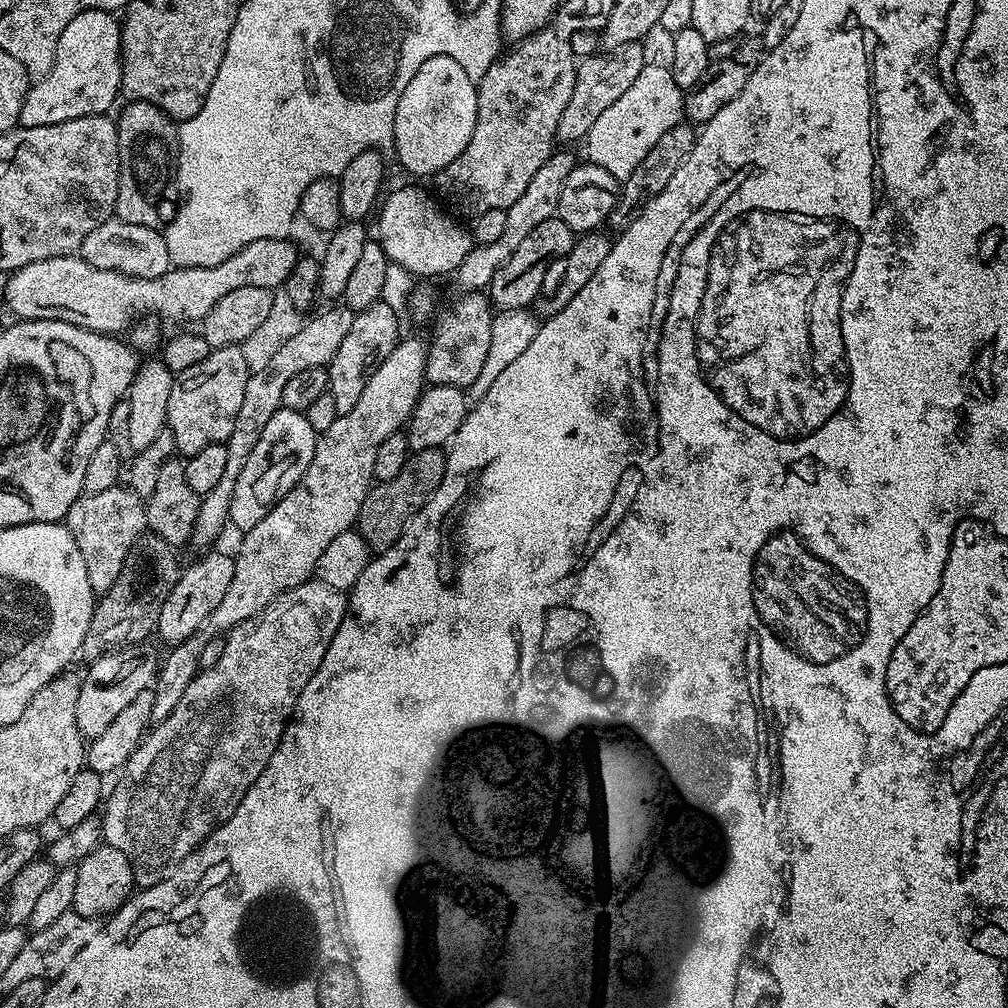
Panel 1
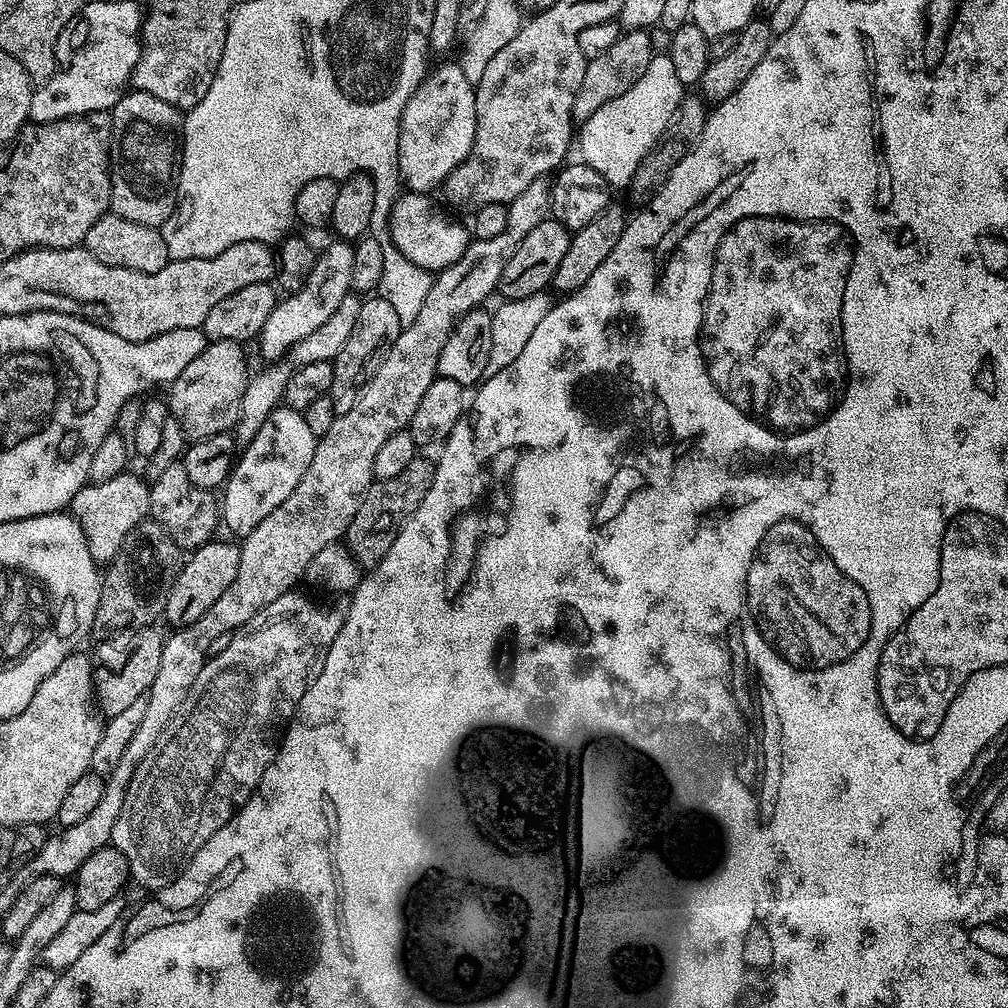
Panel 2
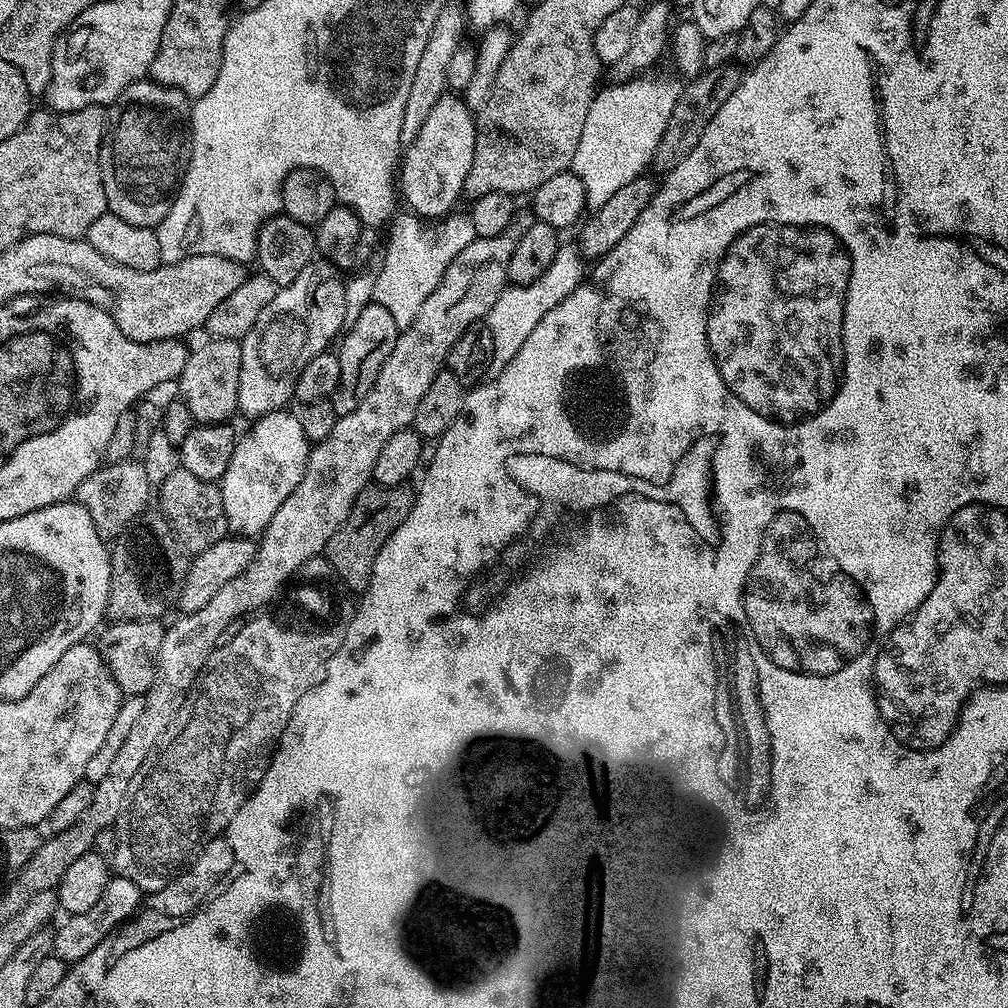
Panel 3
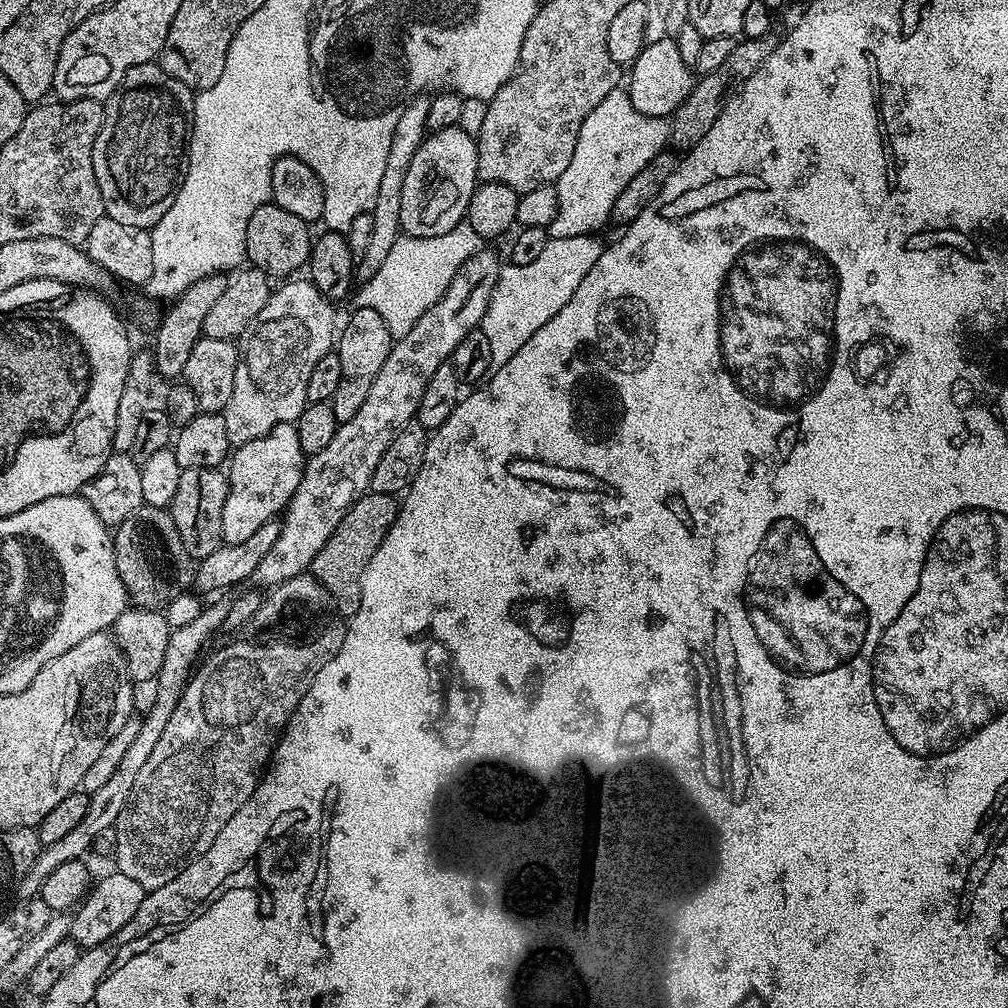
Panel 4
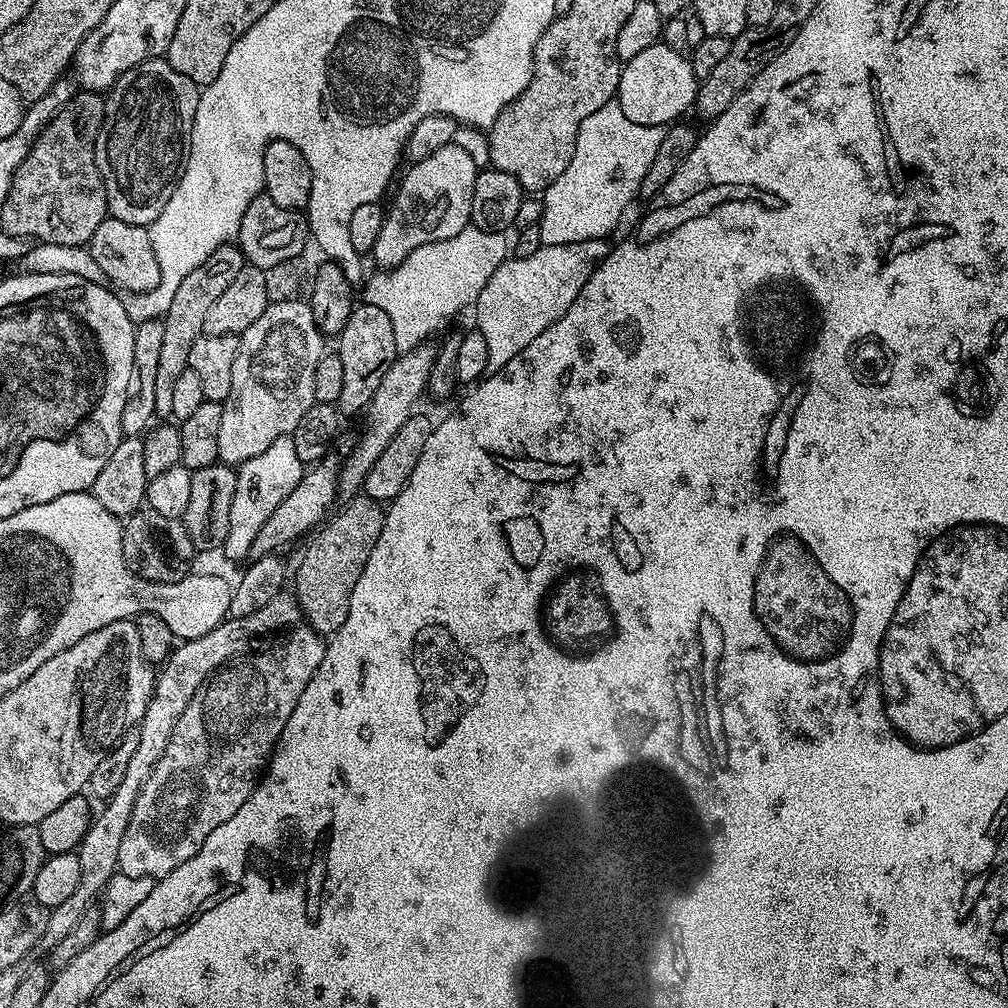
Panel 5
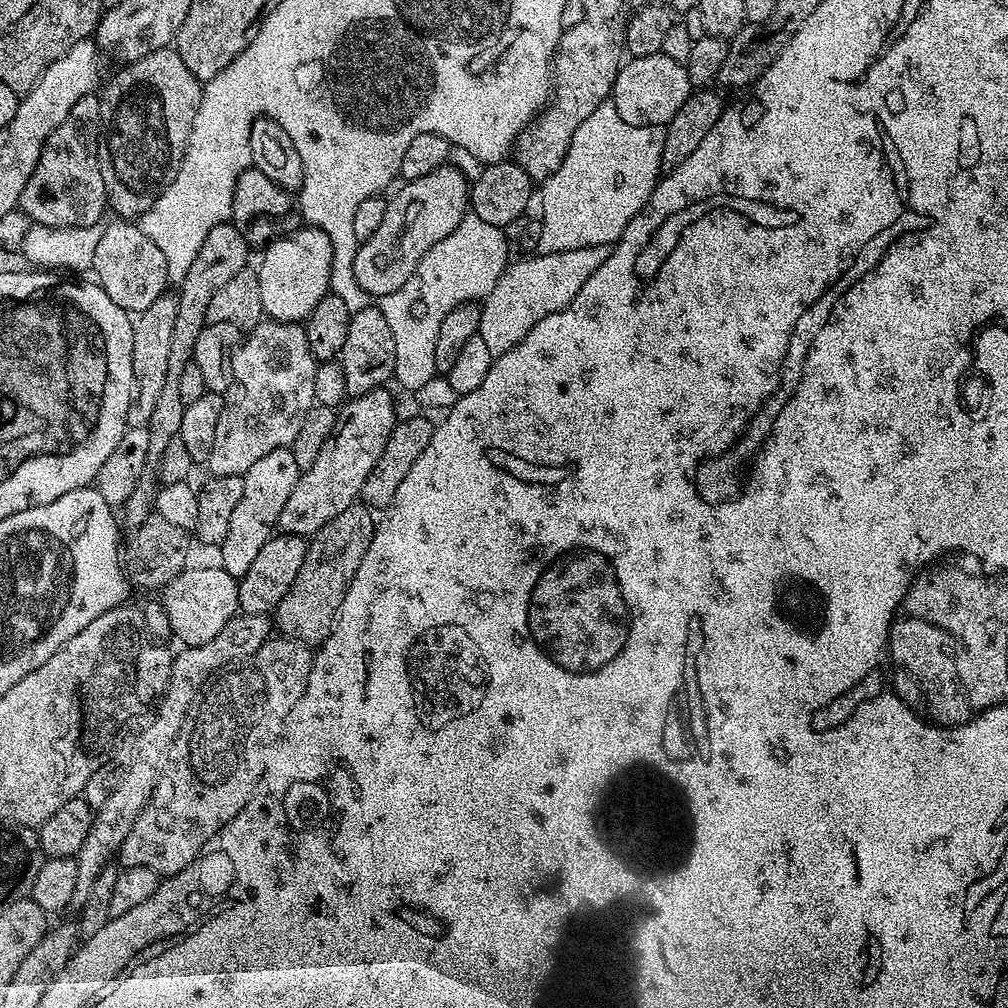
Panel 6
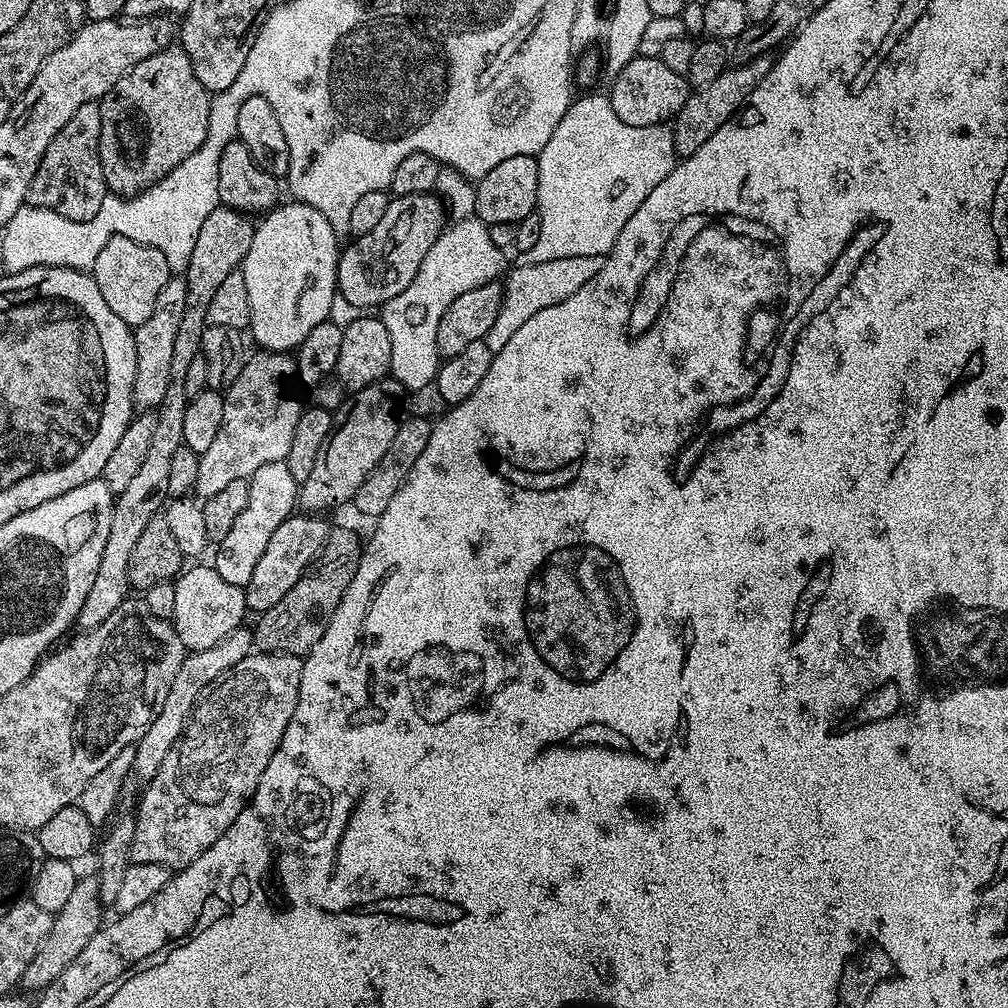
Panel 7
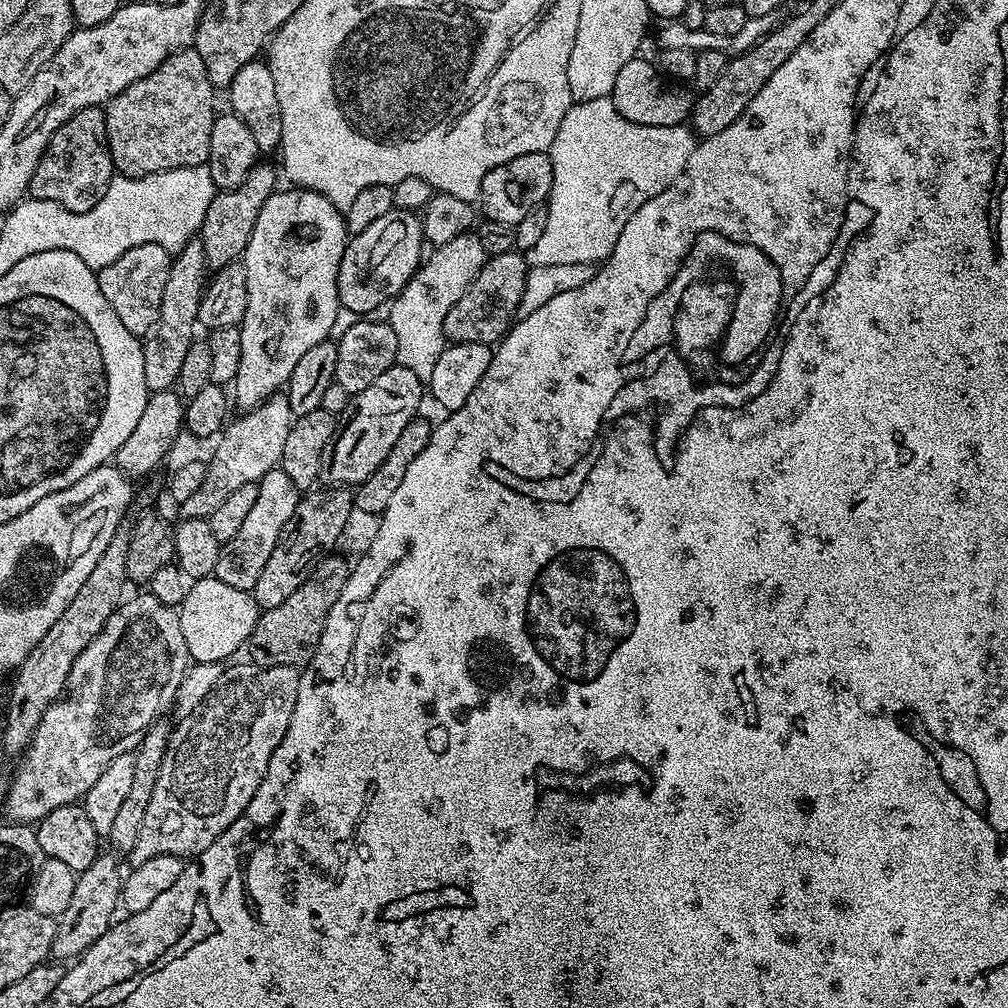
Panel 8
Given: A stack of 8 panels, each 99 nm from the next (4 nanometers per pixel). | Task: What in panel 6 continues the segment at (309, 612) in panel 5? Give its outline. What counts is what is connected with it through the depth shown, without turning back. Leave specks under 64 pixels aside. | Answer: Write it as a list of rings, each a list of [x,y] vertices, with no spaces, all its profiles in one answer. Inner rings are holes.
[[[363,503],[352,504],[338,518],[330,518],[322,530],[308,540],[306,558],[302,562],[302,570],[298,570],[298,578],[294,578],[294,586],[286,590],[286,598],[278,602],[274,613],[274,624],[279,635],[284,638],[301,640],[309,646],[319,646],[332,633],[332,624],[336,620],[338,610],[342,606],[342,598],[346,598],[346,590],[358,574],[358,566],[362,566],[362,558],[366,558],[366,550],[370,550],[372,535],[376,532],[377,521],[372,520],[373,513]]]

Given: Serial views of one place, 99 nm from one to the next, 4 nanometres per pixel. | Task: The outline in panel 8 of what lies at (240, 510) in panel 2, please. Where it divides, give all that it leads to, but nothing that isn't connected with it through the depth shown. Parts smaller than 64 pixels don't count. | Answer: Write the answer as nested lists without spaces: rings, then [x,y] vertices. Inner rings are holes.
[[[279,466],[270,469],[258,482],[258,498],[242,522],[242,527],[238,529],[238,534],[223,541],[214,573],[216,577],[226,582],[226,586],[234,586],[234,590],[251,592],[254,582],[258,582],[262,569],[266,567],[266,562],[274,551],[278,534],[282,534],[282,526],[290,522],[290,514],[294,514],[294,506],[298,506],[301,495],[294,482],[286,478]]]

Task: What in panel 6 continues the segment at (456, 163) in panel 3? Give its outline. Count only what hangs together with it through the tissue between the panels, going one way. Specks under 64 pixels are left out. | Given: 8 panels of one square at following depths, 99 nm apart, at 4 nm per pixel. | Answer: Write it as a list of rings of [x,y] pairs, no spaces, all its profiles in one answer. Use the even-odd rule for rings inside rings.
[[[445,166],[426,174],[426,178],[407,181],[390,196],[386,206],[386,215],[382,217],[382,223],[378,230],[370,234],[370,238],[363,241],[357,247],[356,257],[352,263],[352,279],[355,287],[364,292],[369,292],[373,298],[379,298],[386,294],[394,294],[416,273],[418,262],[446,234],[450,234],[462,222],[470,208],[470,181],[453,166]]]

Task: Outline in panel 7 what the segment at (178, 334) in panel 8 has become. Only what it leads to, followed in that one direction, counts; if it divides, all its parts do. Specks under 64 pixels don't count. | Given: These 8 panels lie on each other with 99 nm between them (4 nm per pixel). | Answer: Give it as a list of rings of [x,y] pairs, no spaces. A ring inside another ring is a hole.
[[[169,275],[162,294],[154,306],[154,314],[134,329],[136,338],[136,369],[132,387],[132,407],[140,412],[152,412],[166,398],[166,386],[170,386],[170,366],[174,355],[174,338],[182,323],[182,310],[186,310],[186,282],[183,275]]]

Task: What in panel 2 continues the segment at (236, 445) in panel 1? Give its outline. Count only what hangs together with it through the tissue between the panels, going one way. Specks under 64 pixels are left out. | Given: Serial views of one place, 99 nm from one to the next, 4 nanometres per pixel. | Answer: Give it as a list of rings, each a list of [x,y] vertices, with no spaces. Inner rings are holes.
[[[349,294],[346,298],[342,298],[342,306],[338,306],[338,310],[334,310],[334,314],[330,314],[330,318],[322,326],[318,326],[318,330],[314,330],[314,334],[308,334],[302,342],[294,345],[290,353],[290,361],[292,360],[292,362],[289,364],[288,362],[271,363],[257,376],[255,373],[249,379],[246,390],[242,394],[240,420],[234,429],[234,435],[241,445],[246,445],[252,441],[254,434],[258,434],[258,430],[262,428],[262,422],[266,422],[268,415],[283,401],[286,382],[290,378],[293,368],[300,368],[306,362],[326,362],[336,359],[338,350],[342,350],[346,338],[350,338],[350,333],[354,330],[354,322],[358,322],[358,310],[361,303],[361,297],[356,294]]]

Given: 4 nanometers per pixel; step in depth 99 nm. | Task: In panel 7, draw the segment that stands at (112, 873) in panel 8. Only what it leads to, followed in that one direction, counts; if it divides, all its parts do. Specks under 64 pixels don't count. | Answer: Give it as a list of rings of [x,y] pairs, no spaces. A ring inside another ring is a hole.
[[[92,874],[90,876],[81,875],[77,879],[69,900],[62,905],[62,910],[54,913],[50,934],[46,934],[42,946],[38,946],[34,958],[30,958],[30,966],[26,966],[19,987],[21,989],[29,988],[29,990],[24,990],[36,994],[47,988],[49,984],[53,984],[58,978],[58,974],[62,974],[62,970],[66,970],[66,966],[70,962],[74,962],[74,958],[78,958],[78,954],[82,954],[82,950],[86,950],[90,938],[94,938],[94,934],[98,934],[103,921],[100,919],[103,918],[104,912],[106,912],[106,906],[100,901],[97,877]]]

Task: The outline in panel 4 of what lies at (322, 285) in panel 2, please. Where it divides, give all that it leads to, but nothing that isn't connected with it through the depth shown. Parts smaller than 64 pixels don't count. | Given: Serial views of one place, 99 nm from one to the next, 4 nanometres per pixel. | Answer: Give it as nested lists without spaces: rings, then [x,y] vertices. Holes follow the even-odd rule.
[[[300,278],[289,279],[281,283],[284,284],[281,288],[277,287],[273,291],[266,306],[262,306],[262,314],[258,314],[258,318],[254,318],[252,325],[239,337],[238,366],[234,370],[234,394],[230,402],[226,402],[222,413],[226,418],[229,445],[239,446],[254,442],[254,438],[262,438],[270,430],[274,430],[274,426],[296,421],[309,404],[306,382],[310,382],[310,374],[314,371],[318,358],[333,351],[334,337],[338,332],[336,316],[332,313],[333,303],[312,285],[311,279],[296,279]]]

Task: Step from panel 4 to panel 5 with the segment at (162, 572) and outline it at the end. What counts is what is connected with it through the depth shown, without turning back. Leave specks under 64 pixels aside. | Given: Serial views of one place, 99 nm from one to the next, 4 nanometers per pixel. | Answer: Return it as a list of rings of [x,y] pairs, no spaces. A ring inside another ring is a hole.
[[[141,507],[139,512],[132,513],[123,521],[124,537],[122,550],[128,569],[137,572],[142,578],[153,580],[159,584],[173,584],[176,580],[189,575],[193,571],[192,539],[180,520],[166,518],[153,508]]]

